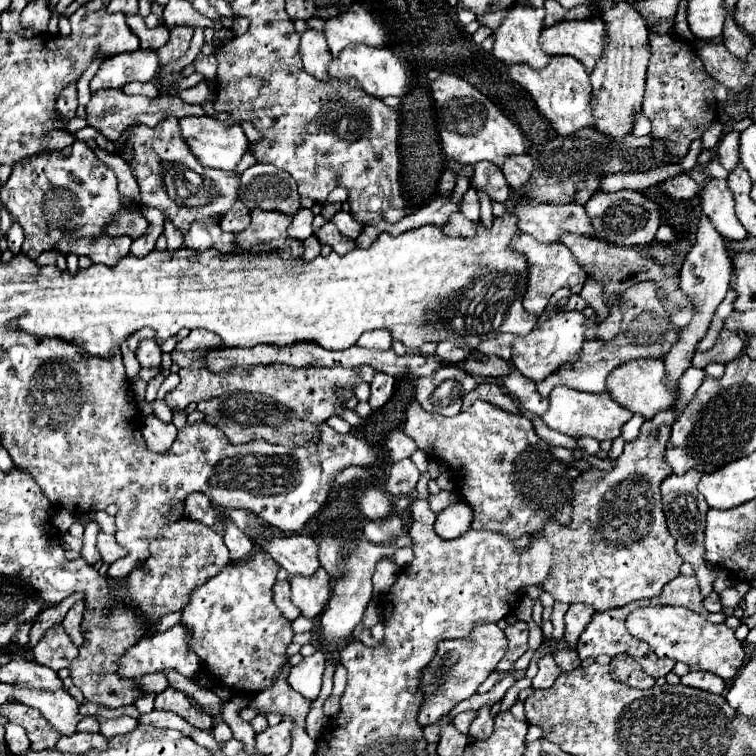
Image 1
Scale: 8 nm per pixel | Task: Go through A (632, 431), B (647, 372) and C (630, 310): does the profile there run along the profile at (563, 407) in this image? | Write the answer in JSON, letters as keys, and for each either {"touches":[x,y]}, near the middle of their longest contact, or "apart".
{"A":{"touches":[624,424]},"B":{"touches":[619,403]},"C":{"touches":[576,389]}}

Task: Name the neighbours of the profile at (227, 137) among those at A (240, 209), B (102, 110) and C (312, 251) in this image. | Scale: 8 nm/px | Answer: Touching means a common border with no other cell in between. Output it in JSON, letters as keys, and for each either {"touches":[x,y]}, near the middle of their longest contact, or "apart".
{"A":"apart","B":{"touches":[192,115]},"C":"apart"}

